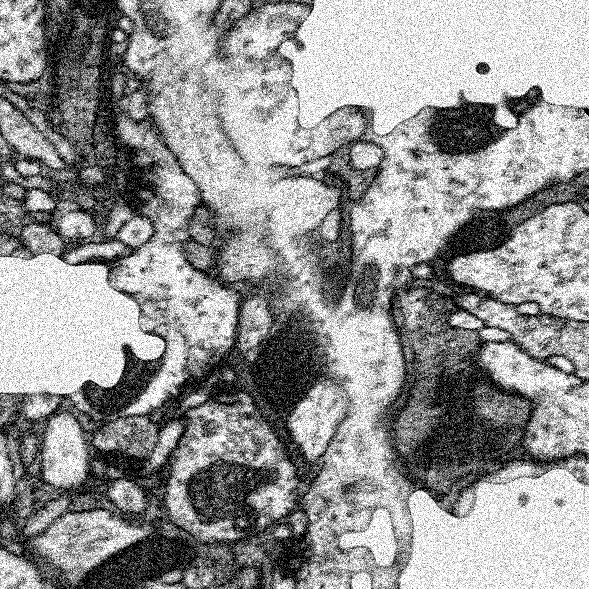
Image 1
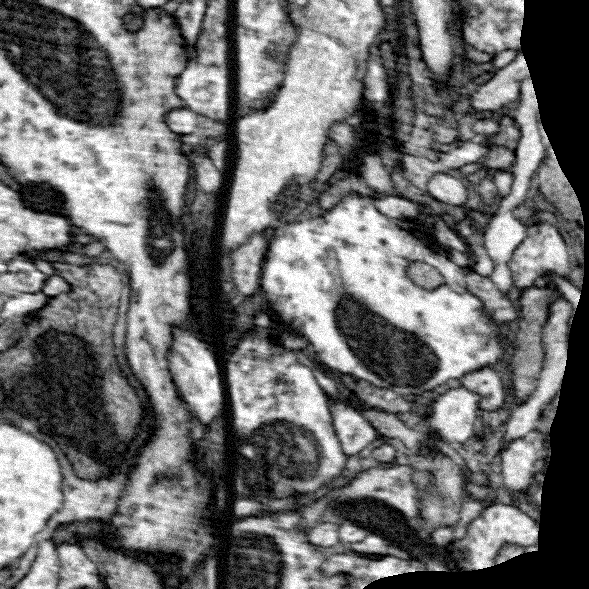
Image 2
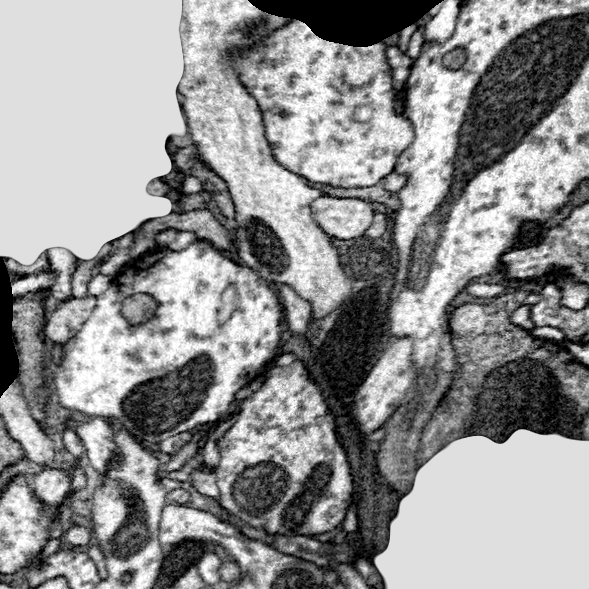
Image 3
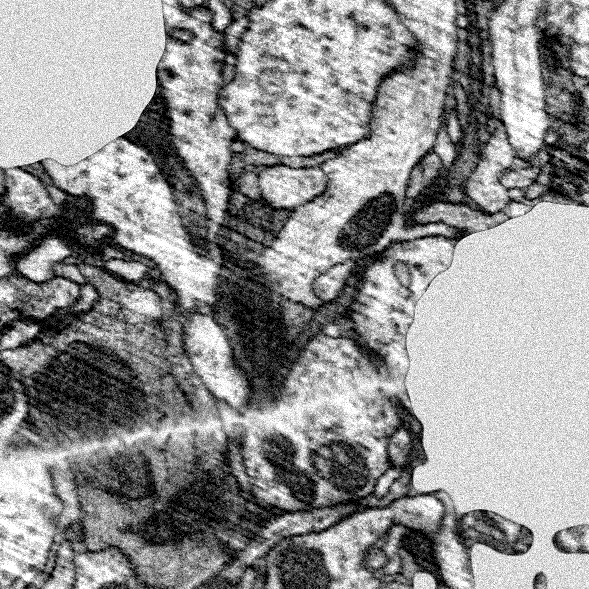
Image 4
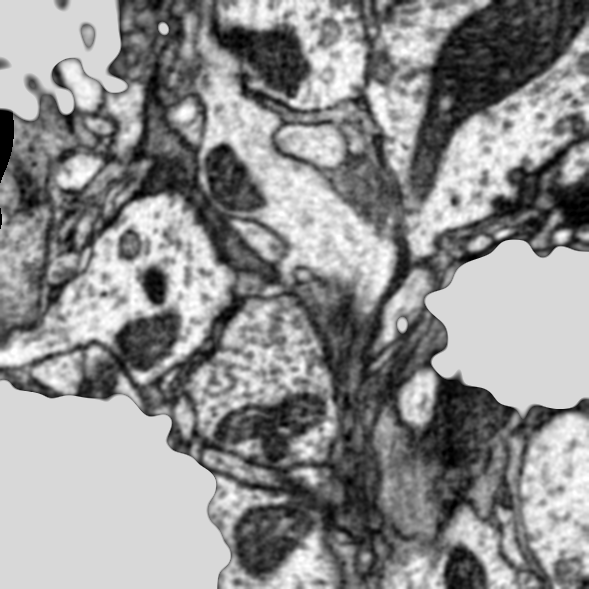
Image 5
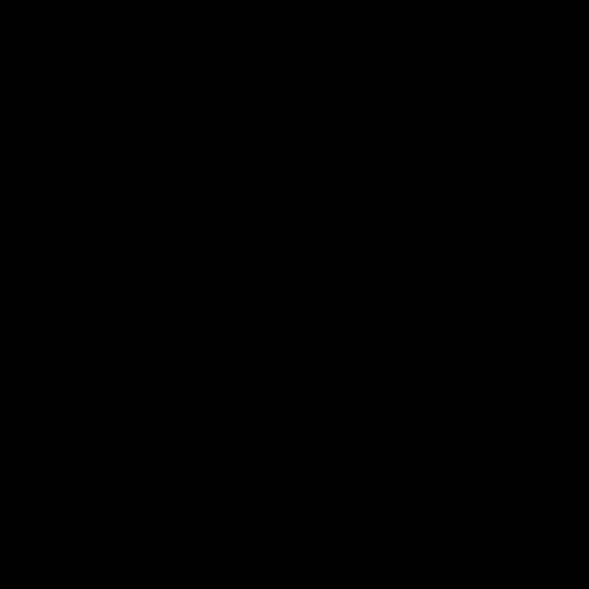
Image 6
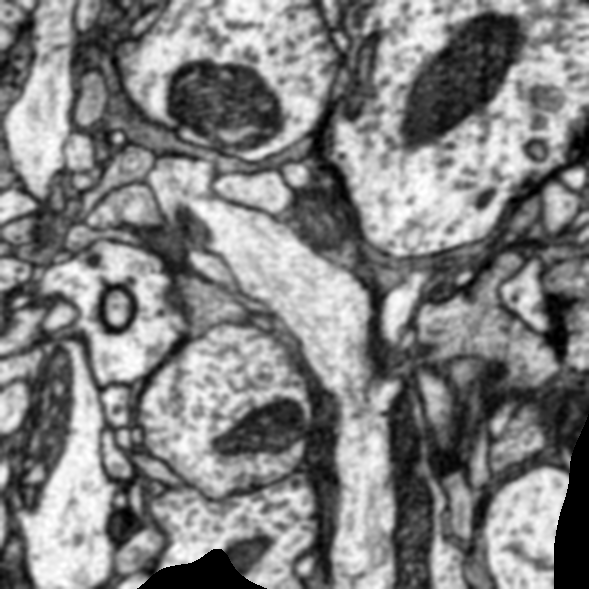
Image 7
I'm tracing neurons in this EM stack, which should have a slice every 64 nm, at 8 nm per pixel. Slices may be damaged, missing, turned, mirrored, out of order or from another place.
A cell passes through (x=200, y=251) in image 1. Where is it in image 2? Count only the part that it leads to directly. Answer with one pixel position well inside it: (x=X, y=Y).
(x=326, y=199)

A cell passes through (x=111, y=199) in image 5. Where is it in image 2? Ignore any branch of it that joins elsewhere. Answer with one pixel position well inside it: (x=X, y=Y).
(x=446, y=237)

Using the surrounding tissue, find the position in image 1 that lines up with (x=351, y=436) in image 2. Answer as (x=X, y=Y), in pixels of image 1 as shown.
(x=156, y=476)

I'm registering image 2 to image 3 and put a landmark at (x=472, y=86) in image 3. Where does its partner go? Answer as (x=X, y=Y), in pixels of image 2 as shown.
(x=113, y=52)

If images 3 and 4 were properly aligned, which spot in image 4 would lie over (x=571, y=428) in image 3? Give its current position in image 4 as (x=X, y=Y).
(x=45, y=410)

